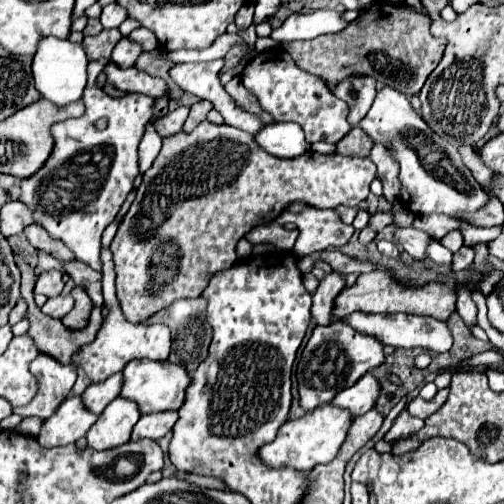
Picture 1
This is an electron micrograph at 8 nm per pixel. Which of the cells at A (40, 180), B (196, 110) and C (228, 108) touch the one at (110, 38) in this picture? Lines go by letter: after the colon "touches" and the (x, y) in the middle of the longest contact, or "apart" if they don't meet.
A: touches (97, 59)
B: apart
C: apart

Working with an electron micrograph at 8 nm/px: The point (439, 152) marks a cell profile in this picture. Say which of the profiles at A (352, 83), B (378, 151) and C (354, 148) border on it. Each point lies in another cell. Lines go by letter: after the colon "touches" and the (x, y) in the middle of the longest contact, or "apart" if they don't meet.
A: touches (369, 108)
B: touches (398, 166)
C: touches (366, 134)

